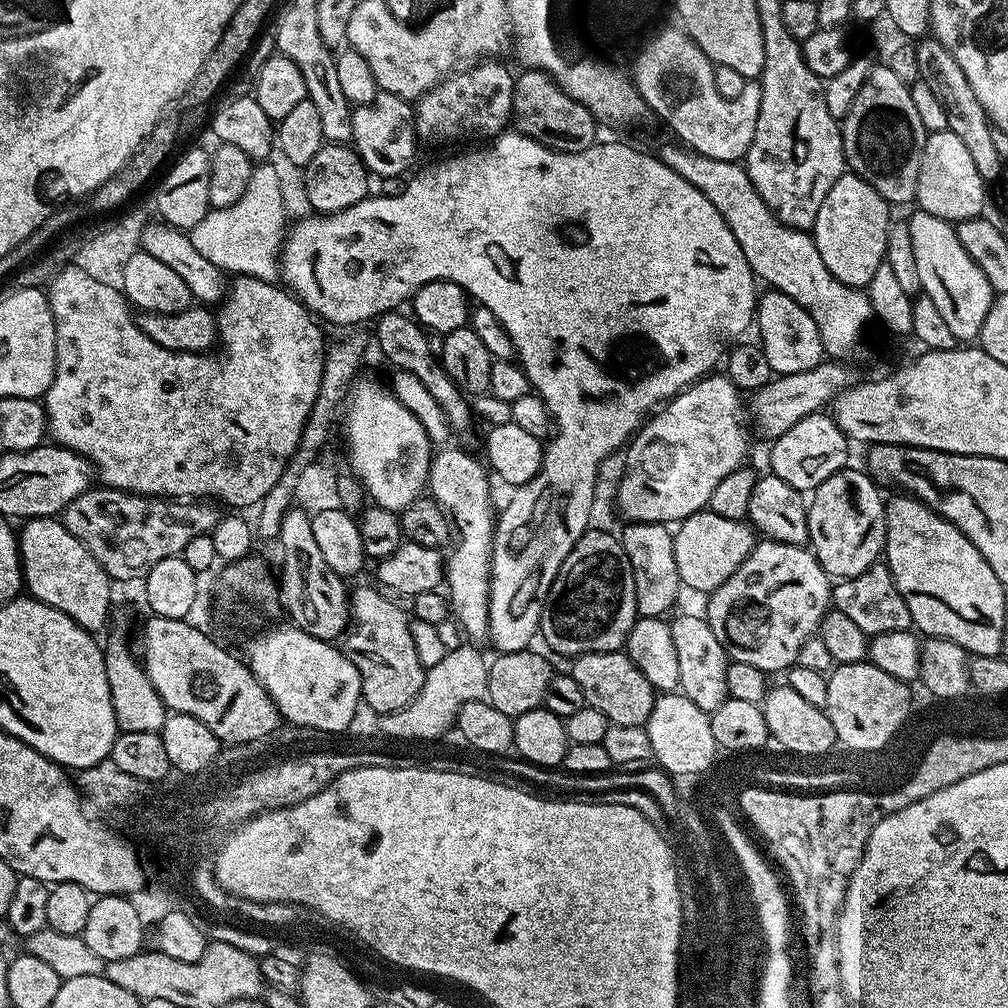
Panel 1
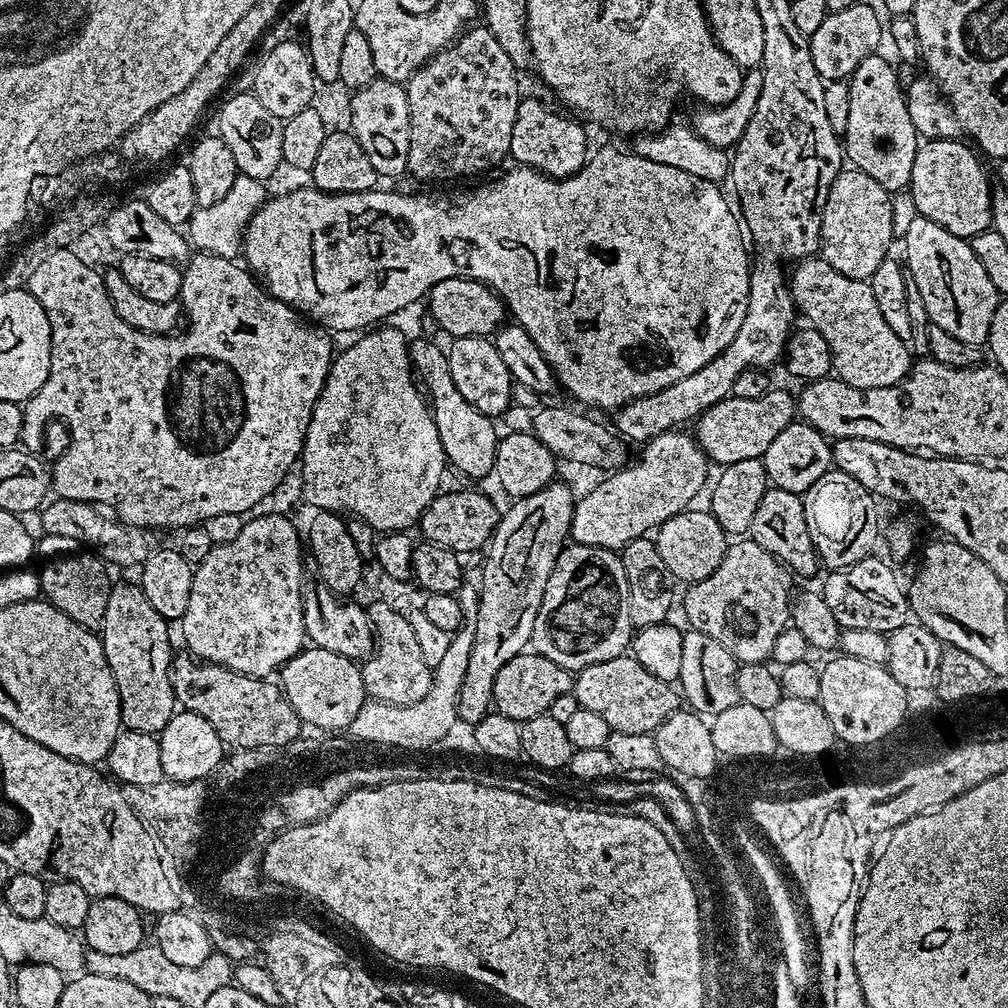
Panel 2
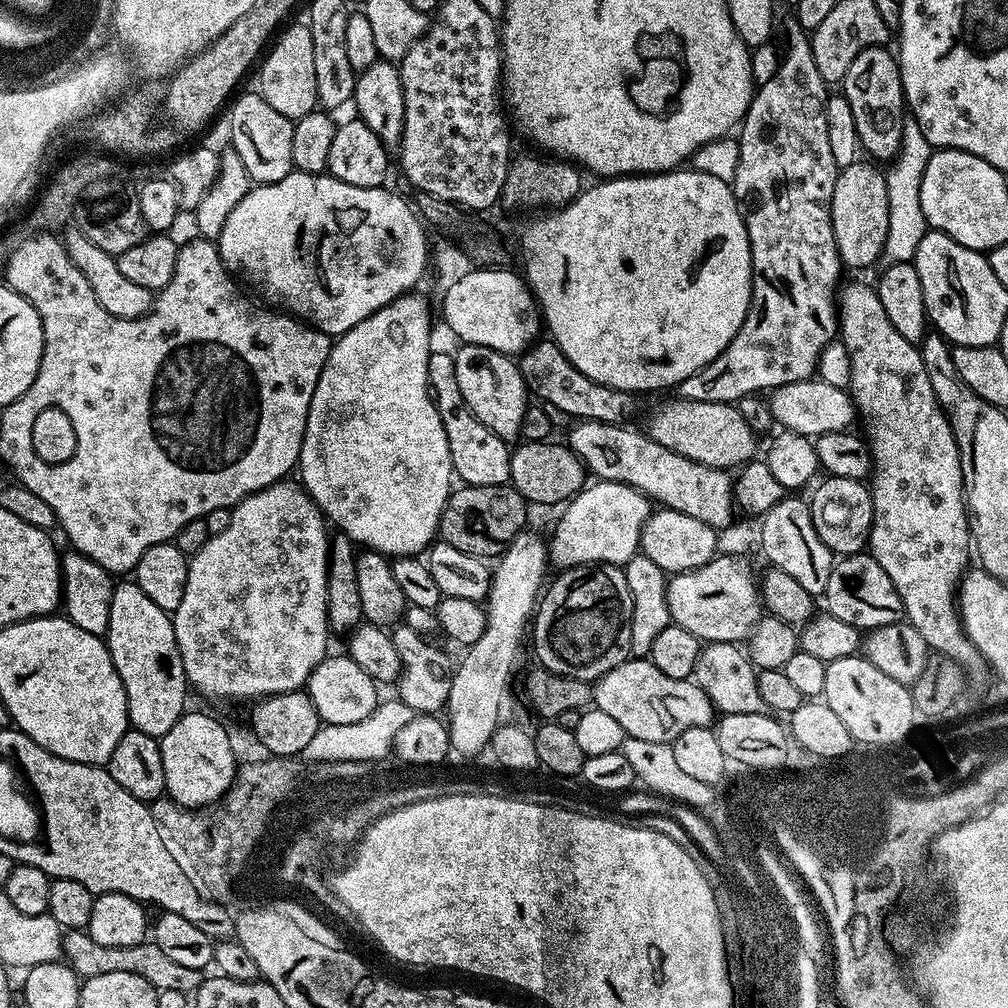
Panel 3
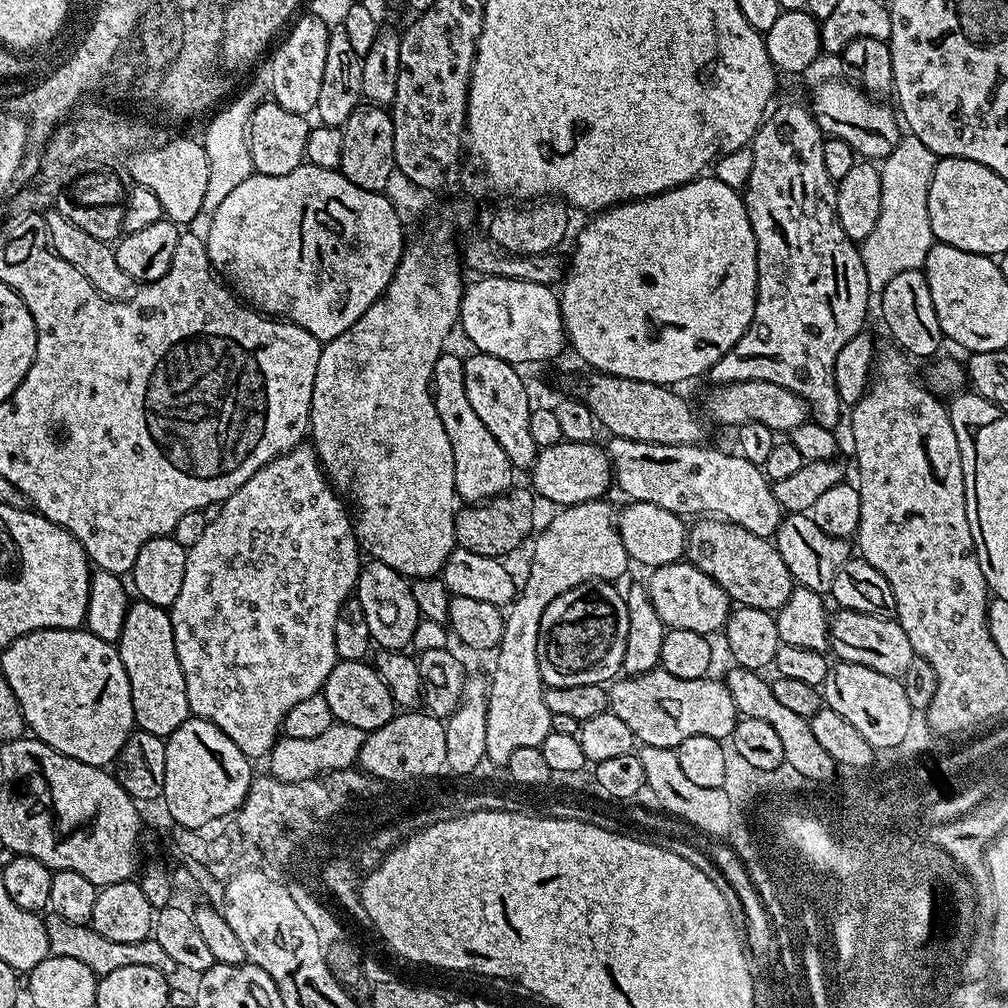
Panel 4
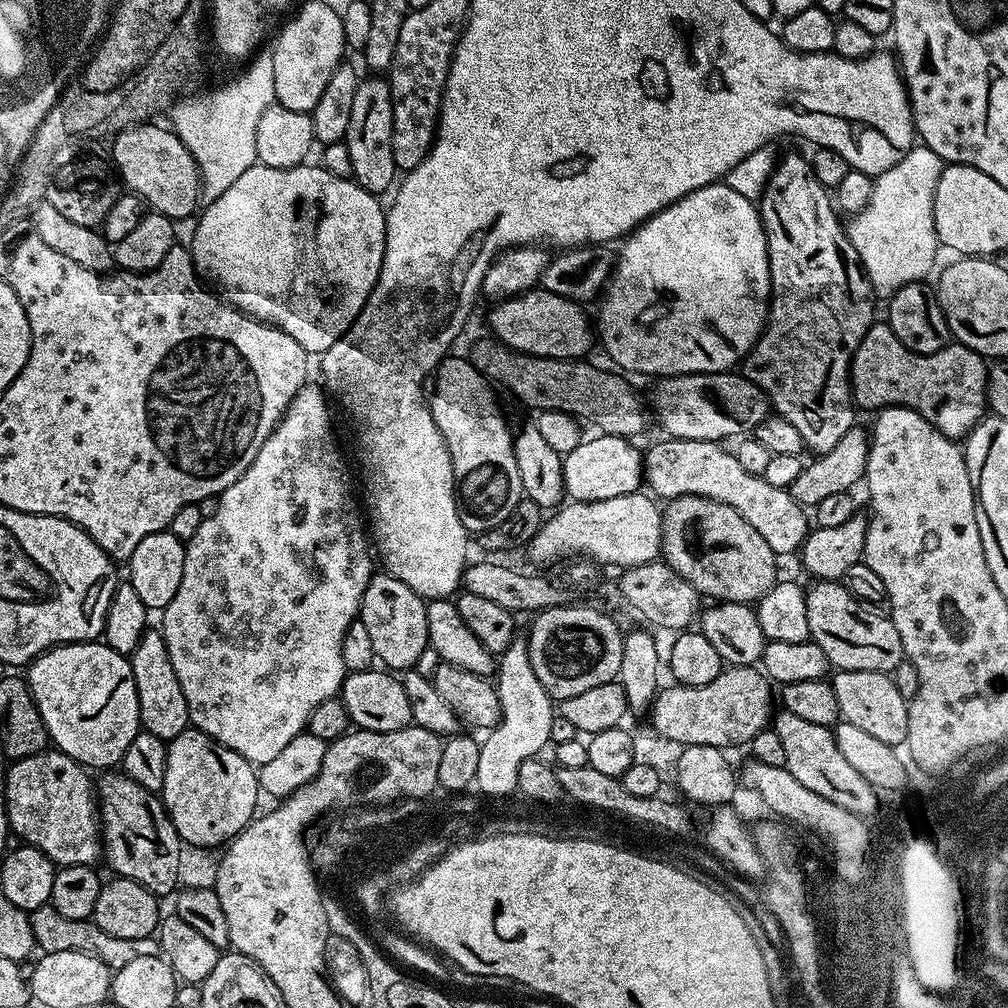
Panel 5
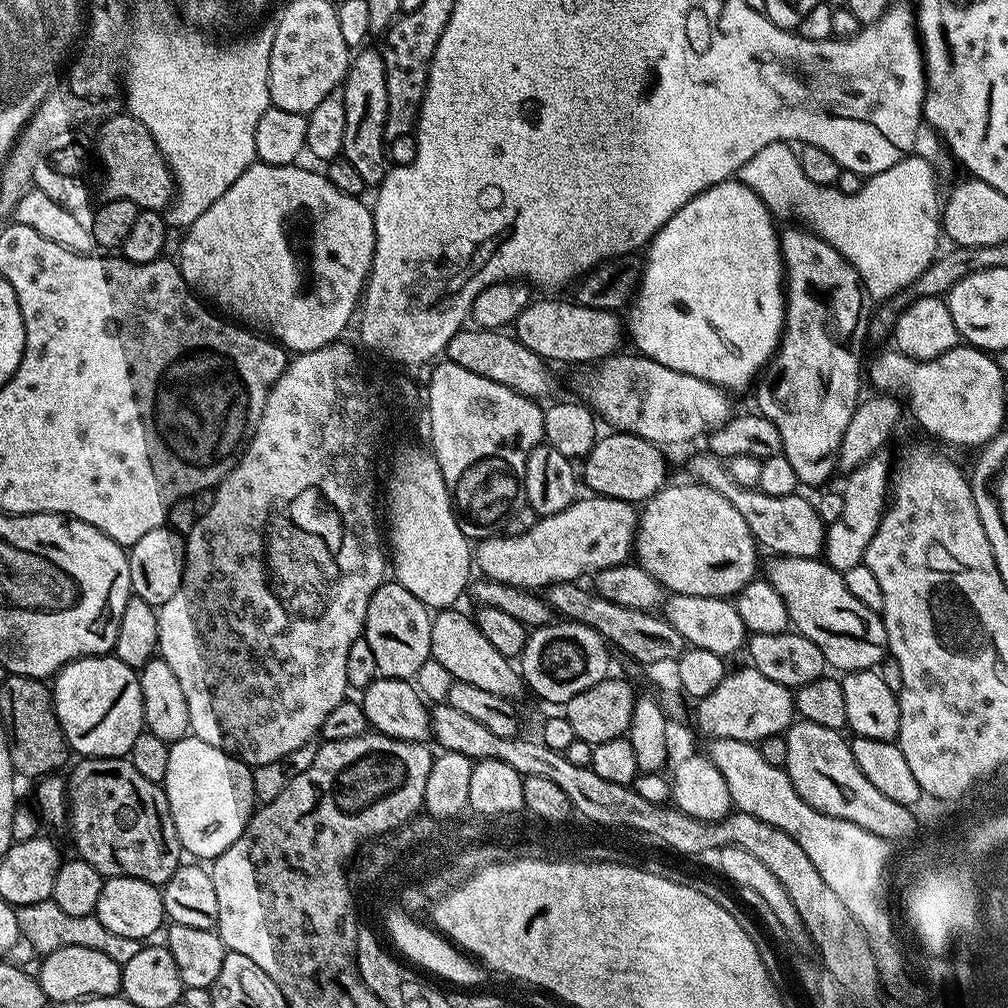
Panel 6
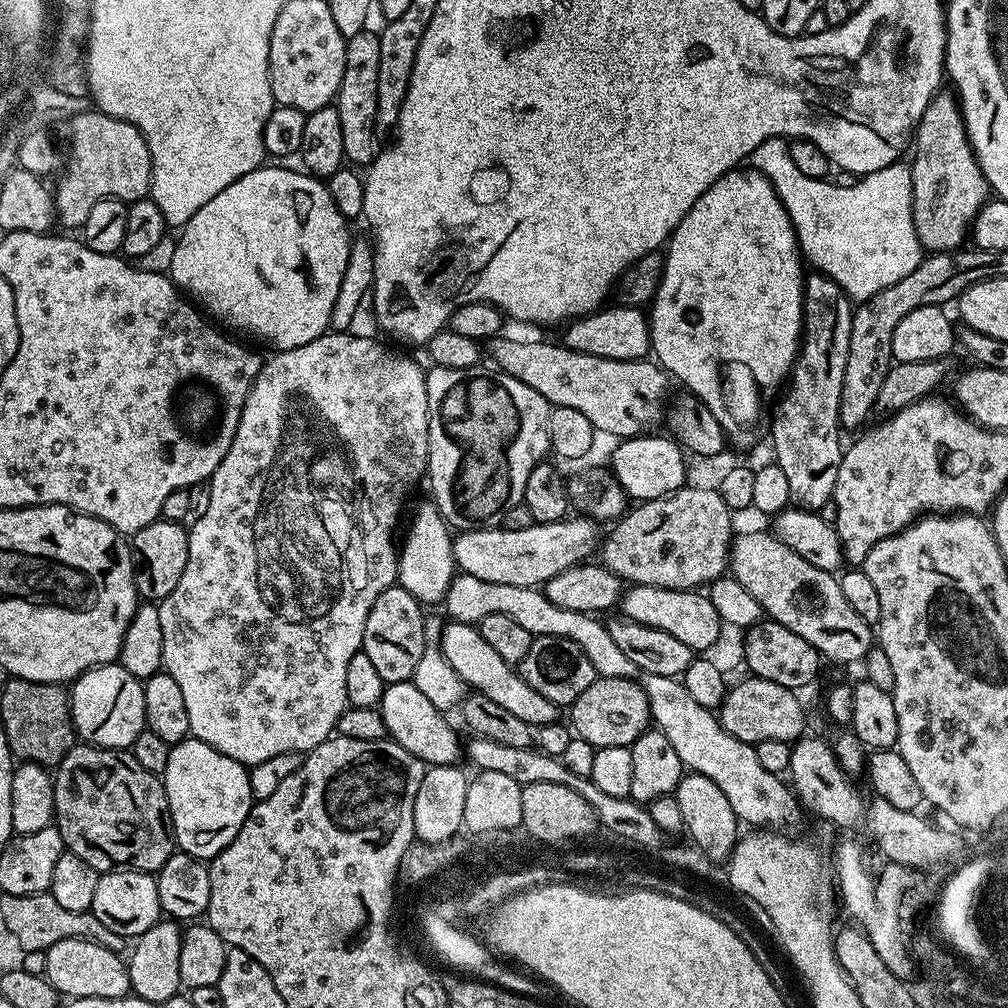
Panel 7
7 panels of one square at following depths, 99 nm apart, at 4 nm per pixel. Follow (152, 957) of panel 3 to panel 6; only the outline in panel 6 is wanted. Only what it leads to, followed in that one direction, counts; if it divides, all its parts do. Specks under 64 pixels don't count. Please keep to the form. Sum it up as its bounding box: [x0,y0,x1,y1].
[16,899,142,966]

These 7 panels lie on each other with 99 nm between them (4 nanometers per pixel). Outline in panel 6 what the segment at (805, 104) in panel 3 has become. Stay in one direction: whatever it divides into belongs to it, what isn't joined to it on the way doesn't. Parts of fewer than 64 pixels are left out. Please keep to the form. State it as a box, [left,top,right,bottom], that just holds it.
[756,226,866,485]

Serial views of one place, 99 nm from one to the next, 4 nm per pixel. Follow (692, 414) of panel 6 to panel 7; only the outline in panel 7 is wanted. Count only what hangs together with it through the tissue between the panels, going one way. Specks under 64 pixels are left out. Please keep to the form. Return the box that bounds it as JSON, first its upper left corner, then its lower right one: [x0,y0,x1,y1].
[486,340,670,438]

